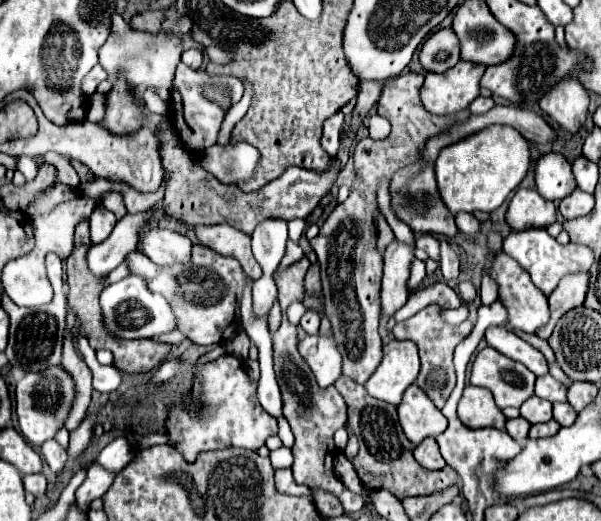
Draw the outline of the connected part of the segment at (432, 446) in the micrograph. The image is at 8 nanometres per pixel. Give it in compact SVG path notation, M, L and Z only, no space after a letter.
M424 438L420 446L414 448L414 458L420 466L430 468L430 470L442 470L446 466L444 458L440 456L438 444L434 438Z

